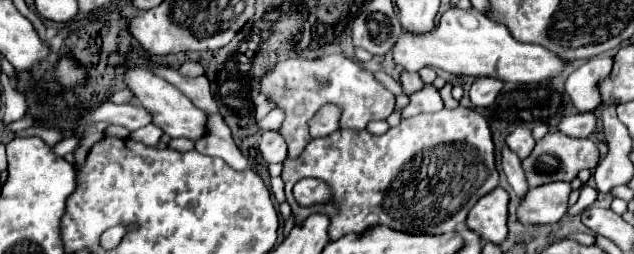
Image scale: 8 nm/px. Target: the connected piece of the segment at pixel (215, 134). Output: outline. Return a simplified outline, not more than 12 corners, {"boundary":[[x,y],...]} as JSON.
{"boundary":[[221,114],[209,116],[207,136],[195,150],[225,160],[233,170],[249,168]]}

